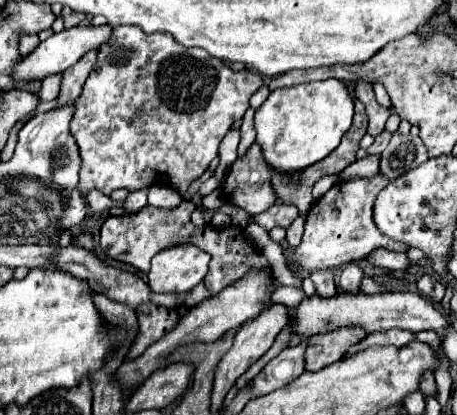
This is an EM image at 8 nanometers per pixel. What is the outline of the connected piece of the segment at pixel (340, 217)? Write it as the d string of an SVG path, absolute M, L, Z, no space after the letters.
M376 175L372 179L350 179L336 183L330 191L326 191L318 201L312 203L308 217L306 217L306 229L300 247L294 249L294 267L298 271L318 271L318 269L334 269L344 263L362 261L376 249L388 249L388 251L408 251L408 245L394 241L386 235L382 235L376 229L376 223L372 219L372 207L376 201L376 195L390 183L384 175Z

